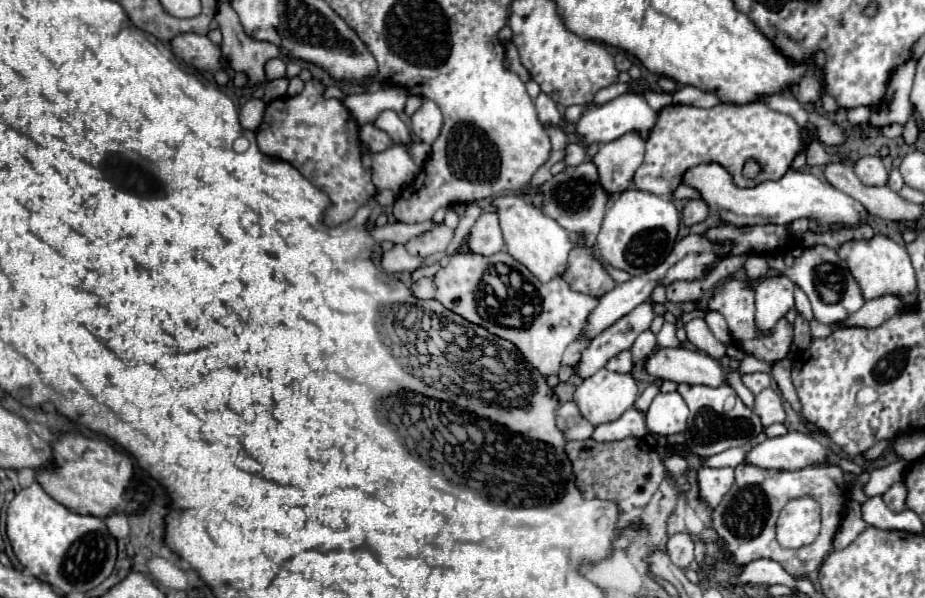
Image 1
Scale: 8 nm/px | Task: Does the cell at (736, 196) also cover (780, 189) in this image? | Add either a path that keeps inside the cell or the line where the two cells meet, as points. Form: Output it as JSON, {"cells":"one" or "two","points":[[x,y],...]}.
{"cells":"one","points":[[758,193]]}

